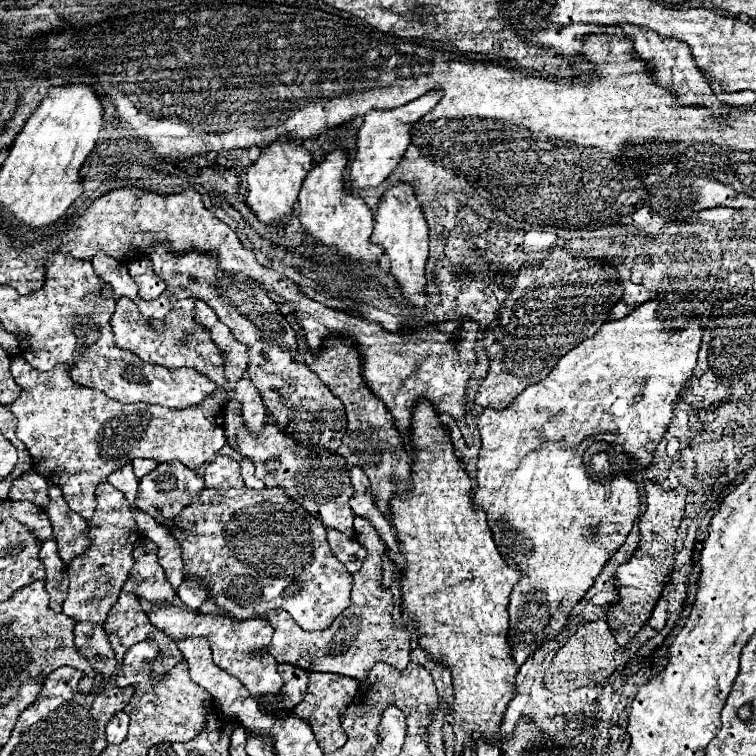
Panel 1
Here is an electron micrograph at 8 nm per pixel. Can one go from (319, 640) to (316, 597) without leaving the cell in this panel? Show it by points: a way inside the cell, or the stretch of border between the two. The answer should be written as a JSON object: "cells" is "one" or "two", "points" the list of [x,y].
{"cells":"two","points":[[290,614],[292,619],[302,629],[314,632],[330,627],[334,619],[337,619],[338,615],[345,610]]}

